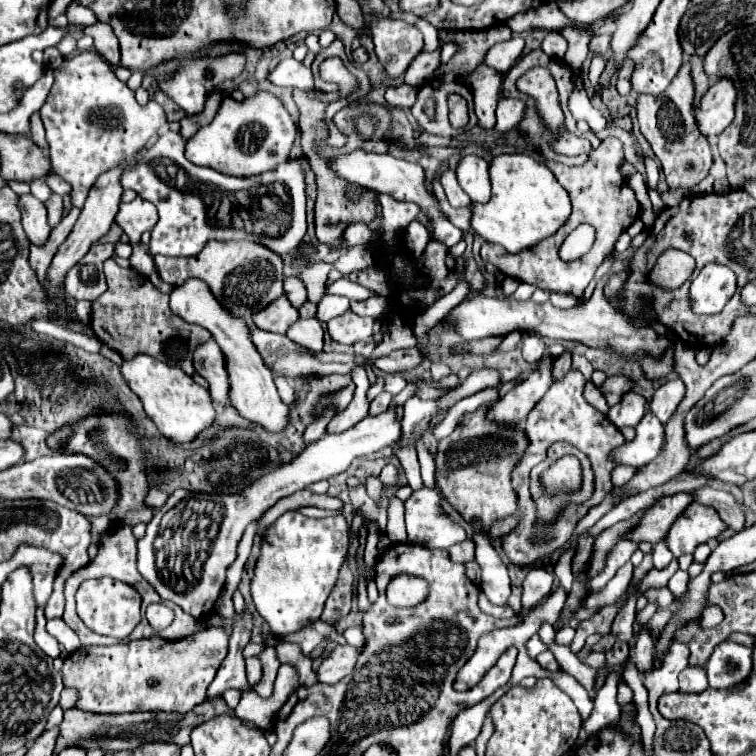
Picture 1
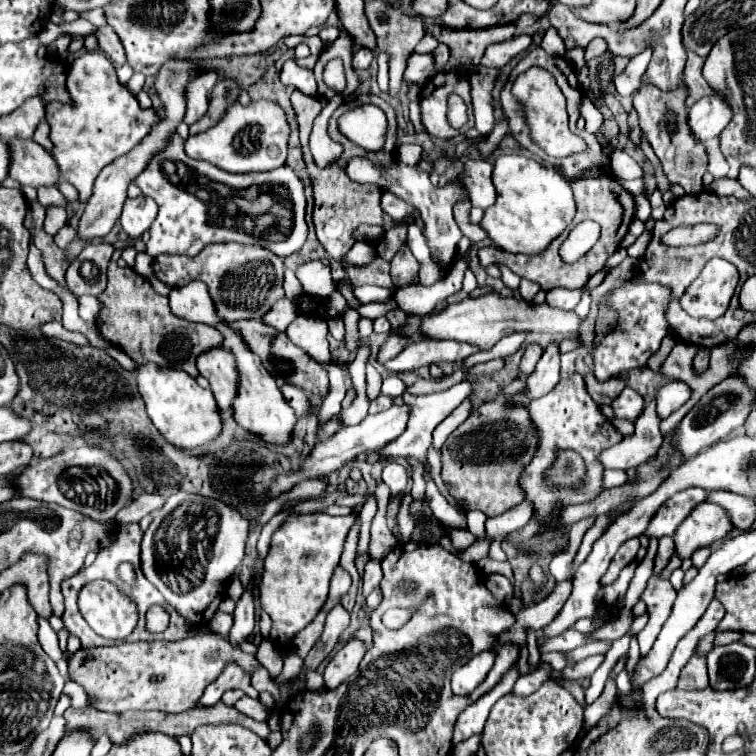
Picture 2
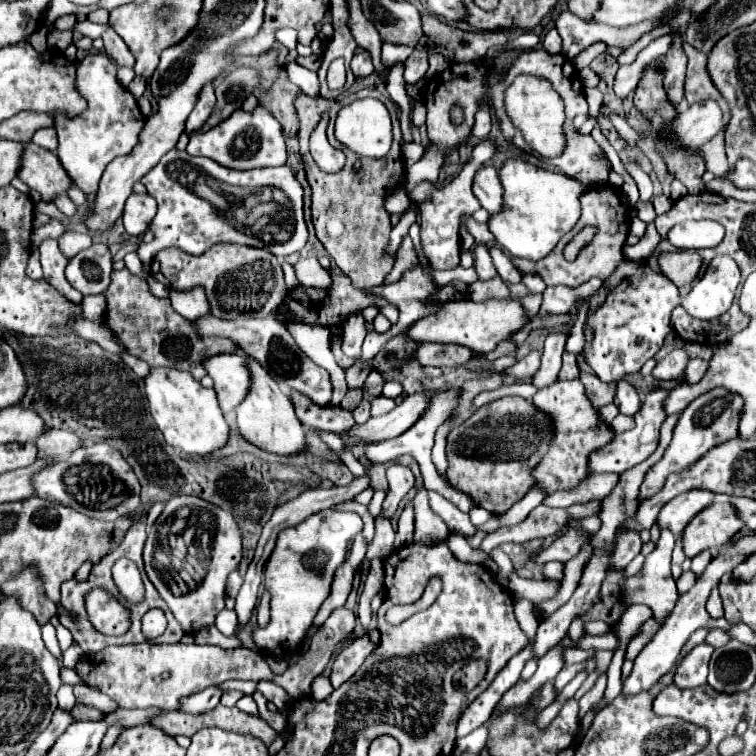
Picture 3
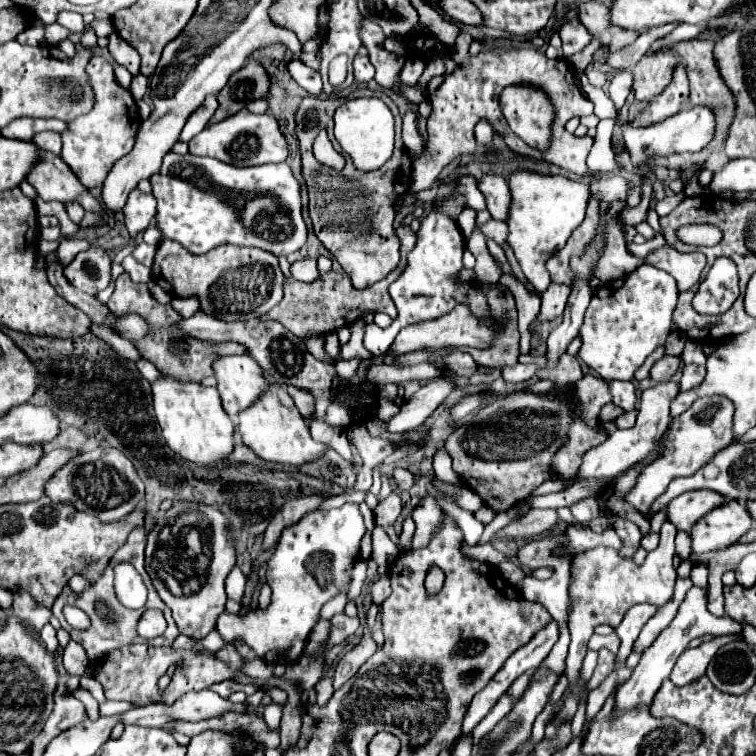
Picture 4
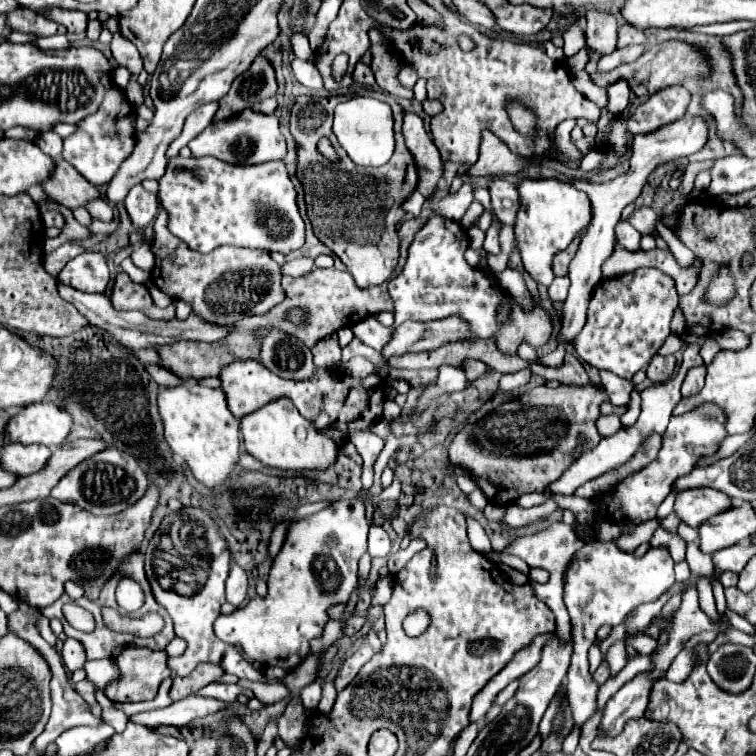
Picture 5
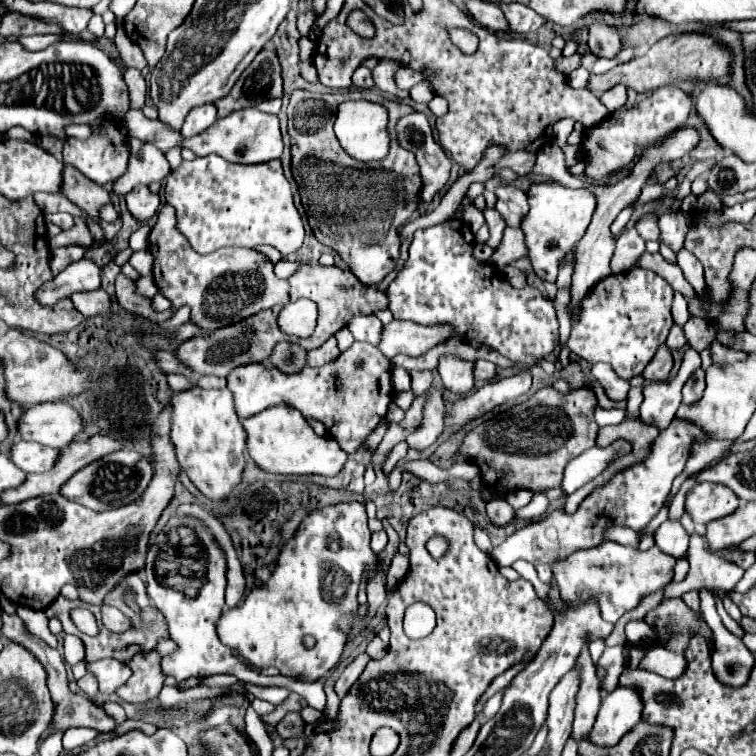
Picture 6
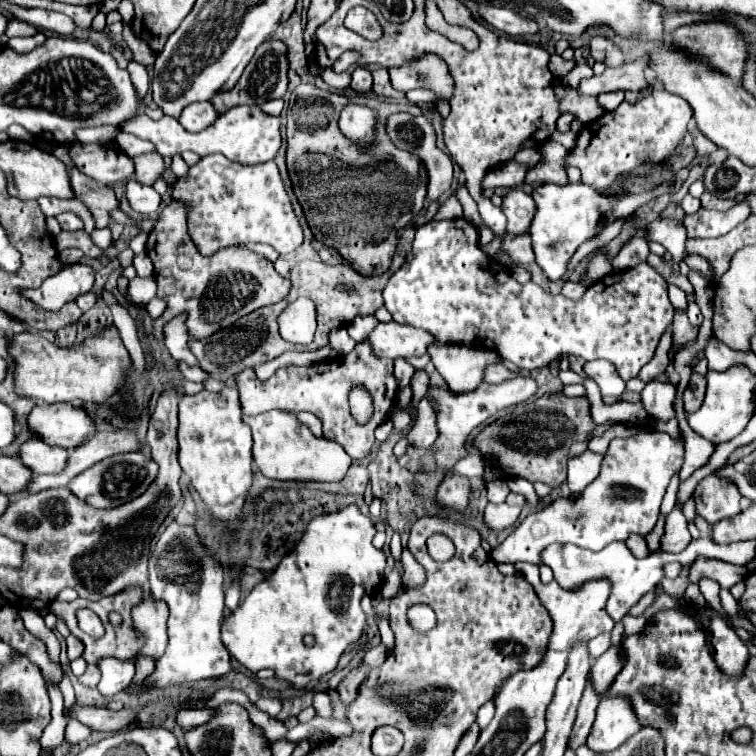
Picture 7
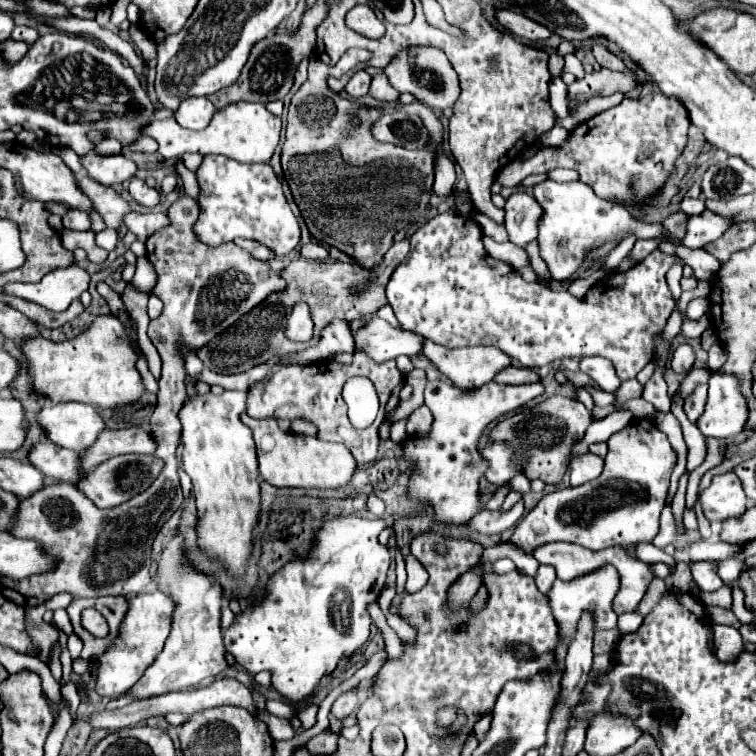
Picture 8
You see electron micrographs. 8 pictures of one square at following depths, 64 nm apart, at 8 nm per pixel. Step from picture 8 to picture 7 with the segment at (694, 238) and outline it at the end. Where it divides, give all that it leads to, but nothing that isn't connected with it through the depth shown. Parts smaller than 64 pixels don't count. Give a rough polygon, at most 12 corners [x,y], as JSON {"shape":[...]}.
{"shape":[[748,204],[728,212],[684,216],[688,238],[718,238],[750,216]]}

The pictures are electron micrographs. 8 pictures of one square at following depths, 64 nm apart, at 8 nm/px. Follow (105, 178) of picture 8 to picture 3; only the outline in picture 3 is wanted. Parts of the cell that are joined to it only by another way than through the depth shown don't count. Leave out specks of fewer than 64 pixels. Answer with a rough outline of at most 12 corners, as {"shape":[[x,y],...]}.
{"shape":[[86,54],[88,110],[54,116],[58,158],[82,192],[132,152],[146,118],[116,64]]}

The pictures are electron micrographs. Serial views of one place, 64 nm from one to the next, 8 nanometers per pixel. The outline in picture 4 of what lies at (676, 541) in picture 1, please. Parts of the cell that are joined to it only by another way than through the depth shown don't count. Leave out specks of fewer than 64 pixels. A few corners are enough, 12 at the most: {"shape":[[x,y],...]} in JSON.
{"shape":[[728,500],[690,530],[694,556],[736,544],[752,528]]}

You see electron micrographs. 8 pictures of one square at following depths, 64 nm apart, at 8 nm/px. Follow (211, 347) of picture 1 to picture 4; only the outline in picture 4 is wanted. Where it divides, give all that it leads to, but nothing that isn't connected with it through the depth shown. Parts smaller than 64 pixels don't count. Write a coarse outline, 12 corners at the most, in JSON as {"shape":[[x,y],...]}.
{"shape":[[248,354],[214,362],[222,406],[250,408],[274,382]]}

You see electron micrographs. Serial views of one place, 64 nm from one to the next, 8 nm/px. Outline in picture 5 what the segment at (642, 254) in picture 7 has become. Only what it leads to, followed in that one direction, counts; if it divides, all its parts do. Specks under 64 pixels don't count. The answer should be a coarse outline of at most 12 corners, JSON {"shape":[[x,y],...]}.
{"shape":[[632,224],[616,226],[616,240],[624,250],[640,250],[640,234]]}

